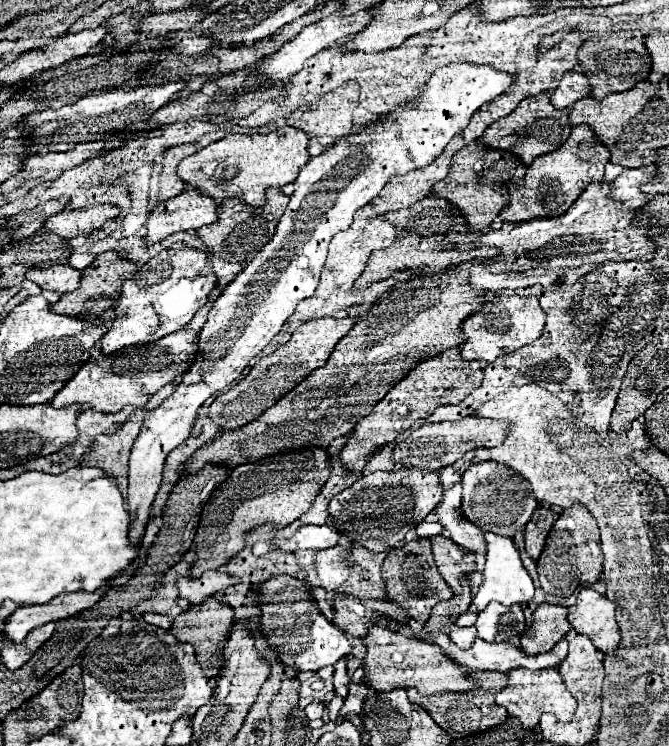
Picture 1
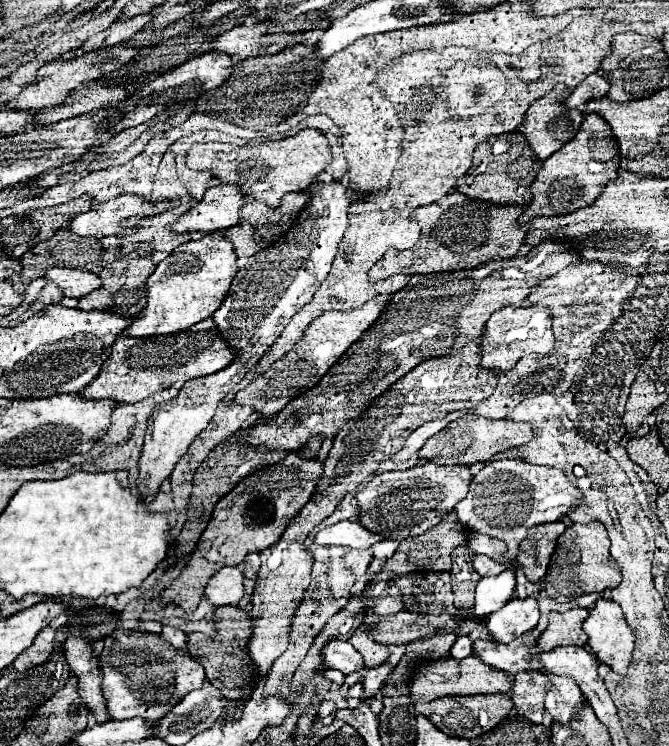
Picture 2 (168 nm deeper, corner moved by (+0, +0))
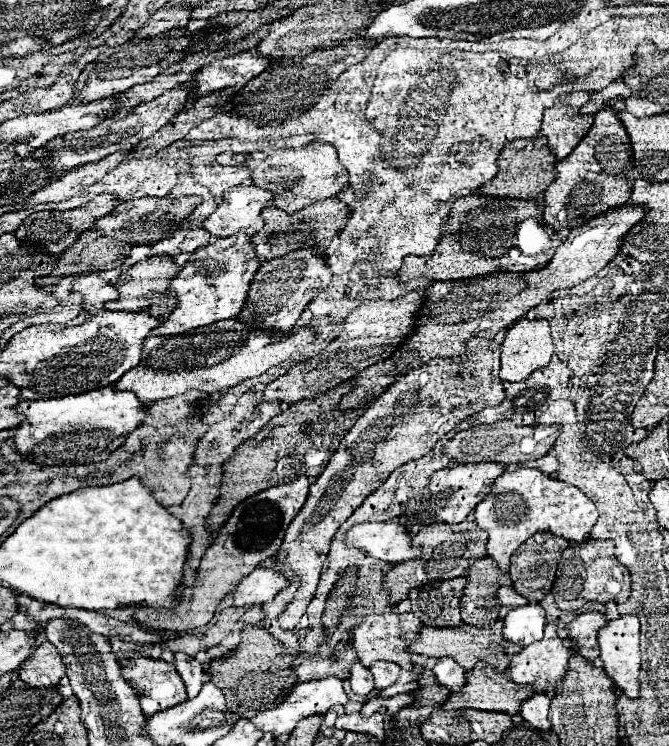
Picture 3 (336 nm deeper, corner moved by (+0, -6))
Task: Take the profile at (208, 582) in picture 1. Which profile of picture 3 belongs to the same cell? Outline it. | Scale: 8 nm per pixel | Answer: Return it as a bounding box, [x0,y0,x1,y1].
[232,567,290,607]

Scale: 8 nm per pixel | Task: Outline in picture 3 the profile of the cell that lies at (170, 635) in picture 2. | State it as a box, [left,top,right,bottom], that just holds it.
[174,653,202,697]

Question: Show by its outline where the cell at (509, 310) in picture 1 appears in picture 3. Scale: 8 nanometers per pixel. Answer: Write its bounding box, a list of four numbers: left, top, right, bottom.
[502,319,554,381]

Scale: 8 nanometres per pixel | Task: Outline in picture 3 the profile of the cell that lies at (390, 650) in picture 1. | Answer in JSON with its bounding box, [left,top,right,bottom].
[442,665,534,715]

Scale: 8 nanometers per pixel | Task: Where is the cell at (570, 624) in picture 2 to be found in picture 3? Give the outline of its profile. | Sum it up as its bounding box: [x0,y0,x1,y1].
[566,611,608,661]

